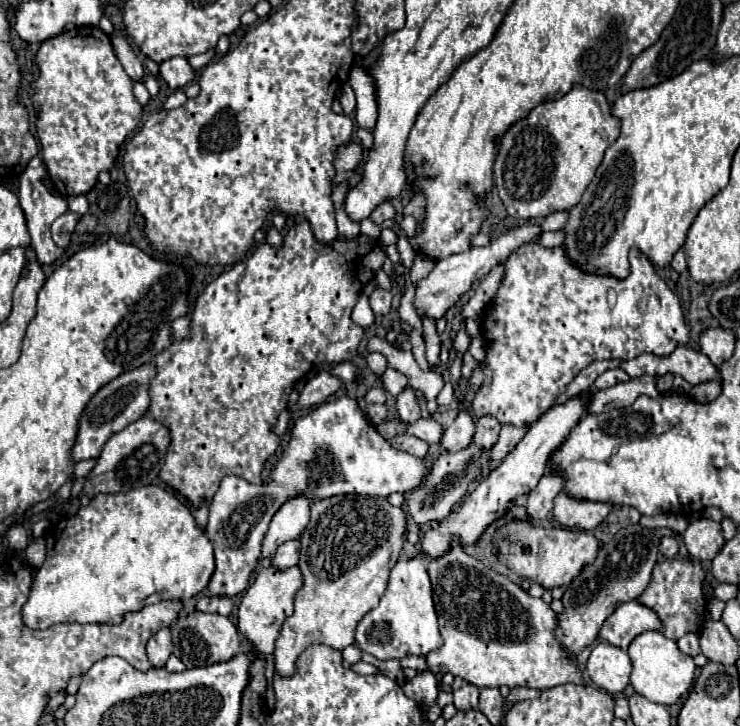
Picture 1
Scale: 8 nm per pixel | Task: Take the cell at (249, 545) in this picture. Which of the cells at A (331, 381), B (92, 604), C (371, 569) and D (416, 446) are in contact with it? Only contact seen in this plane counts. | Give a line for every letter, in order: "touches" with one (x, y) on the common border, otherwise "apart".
A: touches (317, 404)
B: touches (213, 555)
C: touches (350, 493)
D: touches (406, 451)

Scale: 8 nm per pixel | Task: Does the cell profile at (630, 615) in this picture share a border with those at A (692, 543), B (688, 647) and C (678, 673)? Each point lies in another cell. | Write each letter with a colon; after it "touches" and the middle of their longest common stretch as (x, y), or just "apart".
A: apart
B: apart
C: touches (639, 634)

